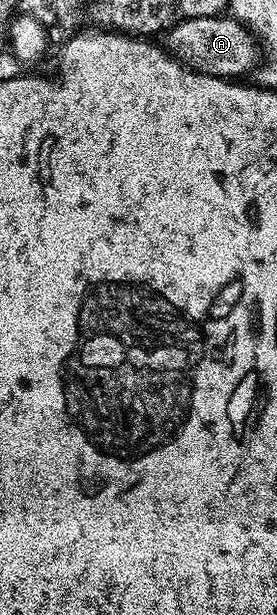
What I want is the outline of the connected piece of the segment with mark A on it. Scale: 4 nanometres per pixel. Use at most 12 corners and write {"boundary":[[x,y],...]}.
{"boundary":[[232,16],[174,22],[164,45],[190,70],[236,79],[259,52]]}

